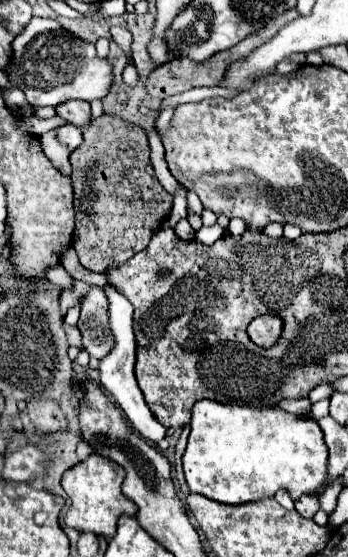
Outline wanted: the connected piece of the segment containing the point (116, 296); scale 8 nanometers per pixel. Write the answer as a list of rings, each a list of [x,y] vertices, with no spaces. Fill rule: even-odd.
[[[110,284],[104,286],[104,294],[108,298],[108,314],[110,314],[110,332],[112,332],[112,340],[114,346],[112,350],[100,360],[100,368],[98,368],[98,376],[100,376],[100,384],[114,396],[116,404],[124,410],[126,418],[130,420],[130,424],[134,426],[134,430],[152,442],[160,442],[166,436],[166,428],[154,418],[154,414],[150,412],[150,408],[146,406],[144,394],[140,392],[136,378],[134,378],[134,362],[136,362],[136,342],[134,342],[134,332],[132,332],[132,304],[126,302],[126,298]]]

